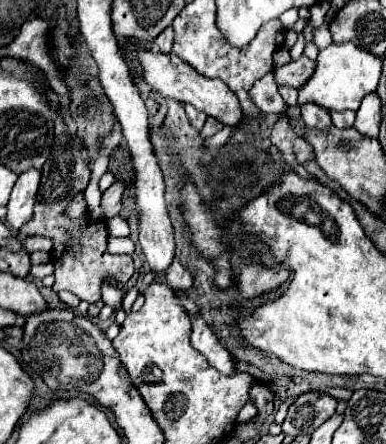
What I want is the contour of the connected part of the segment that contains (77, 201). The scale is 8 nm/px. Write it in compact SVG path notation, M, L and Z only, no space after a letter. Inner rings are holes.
M77 195L77 197L71 201L67 215L69 215L69 217L73 217L73 219L77 219L77 217L81 217L85 211L87 211L87 203L85 203L83 195Z

